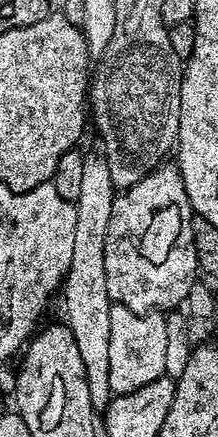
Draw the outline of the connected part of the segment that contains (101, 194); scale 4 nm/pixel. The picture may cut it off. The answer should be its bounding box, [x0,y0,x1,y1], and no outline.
[62,156,118,415]

